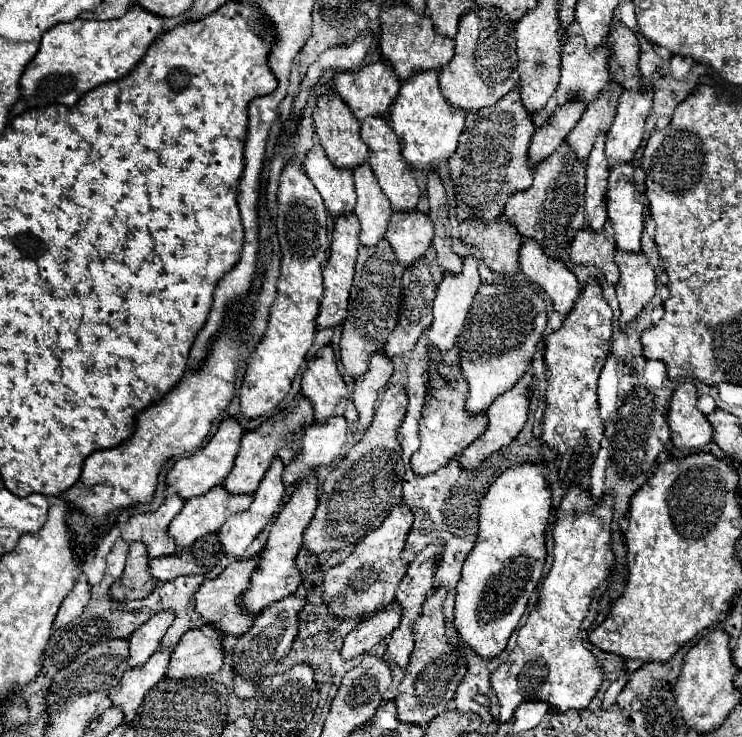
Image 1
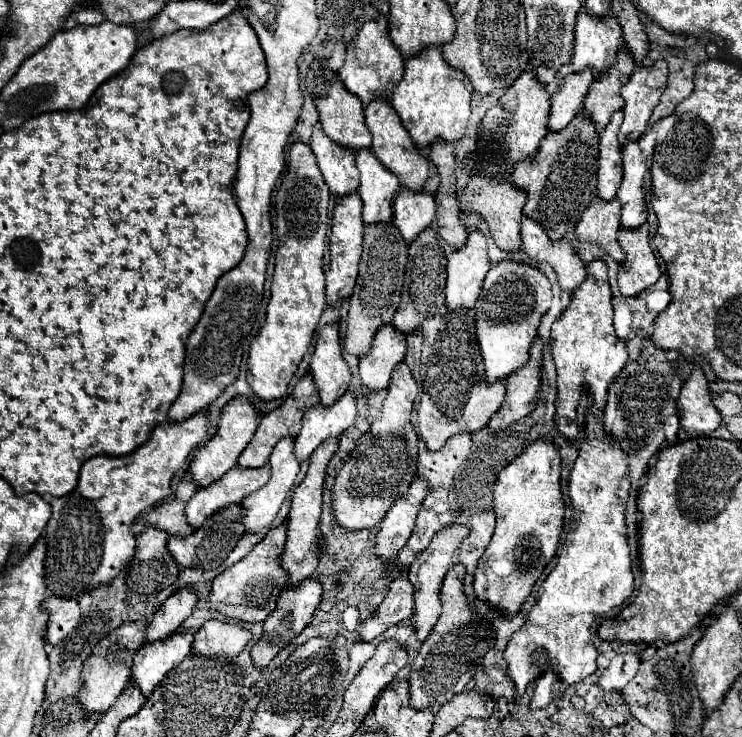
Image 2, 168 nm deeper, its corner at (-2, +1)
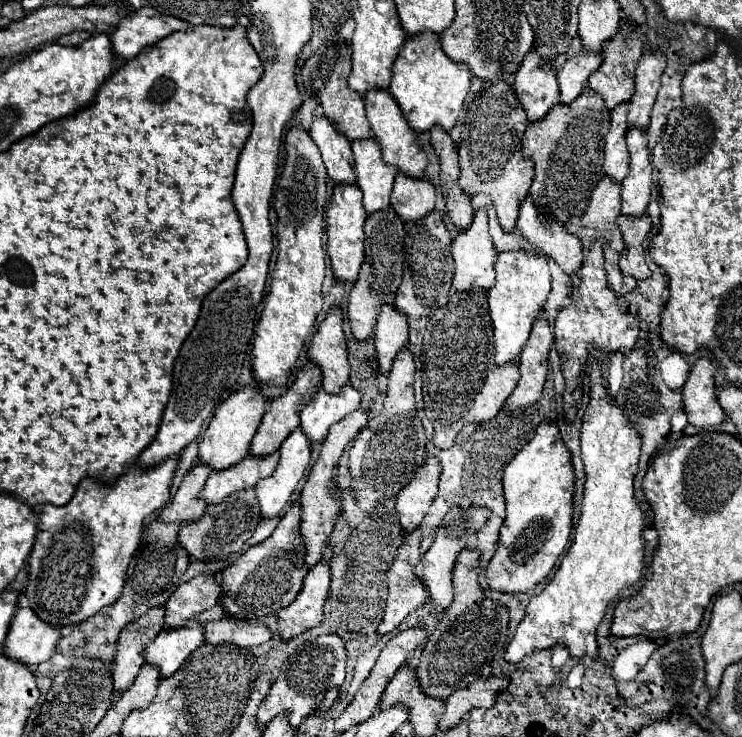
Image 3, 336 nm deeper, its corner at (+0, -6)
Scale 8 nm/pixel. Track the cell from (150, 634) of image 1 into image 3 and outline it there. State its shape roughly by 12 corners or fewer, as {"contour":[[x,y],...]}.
{"contour":[[213,576],[181,584],[165,604],[163,628],[217,604],[221,588]]}

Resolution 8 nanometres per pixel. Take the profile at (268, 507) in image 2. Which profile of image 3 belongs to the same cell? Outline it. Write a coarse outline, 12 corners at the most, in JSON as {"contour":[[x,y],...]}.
{"contour":[[301,428],[279,448],[275,472],[255,486],[261,518],[279,516],[305,474]]}

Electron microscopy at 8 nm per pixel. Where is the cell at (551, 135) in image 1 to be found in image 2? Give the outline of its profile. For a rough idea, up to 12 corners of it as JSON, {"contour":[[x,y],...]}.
{"contour":[[593,71],[567,75],[551,95],[551,131],[575,117]]}

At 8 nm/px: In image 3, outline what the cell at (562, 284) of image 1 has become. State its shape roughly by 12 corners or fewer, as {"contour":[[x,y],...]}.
{"contour":[[529,196],[517,228],[563,272],[581,268],[579,238],[539,213]]}

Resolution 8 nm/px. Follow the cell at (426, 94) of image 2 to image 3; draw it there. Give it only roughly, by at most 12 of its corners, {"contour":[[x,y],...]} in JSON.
{"contour":[[435,34],[405,40],[389,92],[419,134],[451,132],[469,68]]}

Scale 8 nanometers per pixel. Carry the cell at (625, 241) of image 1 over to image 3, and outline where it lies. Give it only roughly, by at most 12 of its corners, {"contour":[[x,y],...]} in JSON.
{"contour":[[643,130],[627,132],[629,174],[621,214],[639,218],[651,194],[651,156]]}

